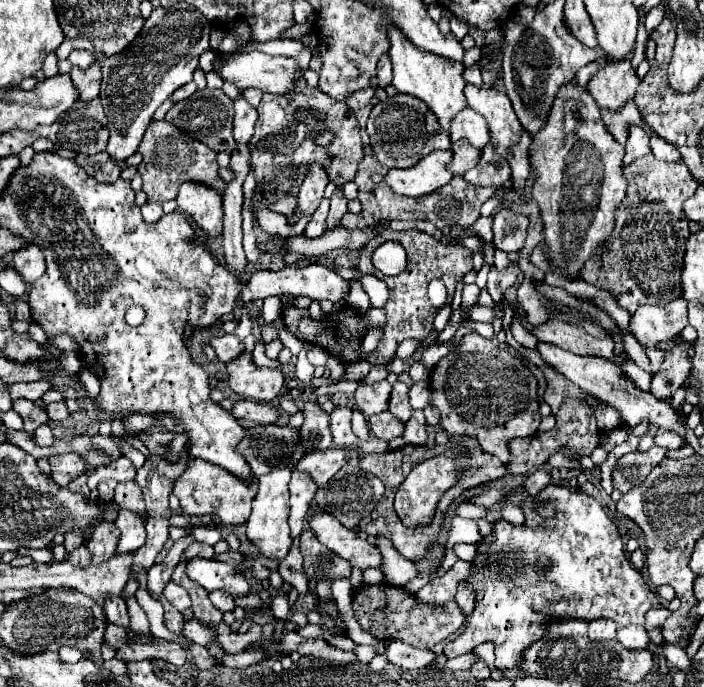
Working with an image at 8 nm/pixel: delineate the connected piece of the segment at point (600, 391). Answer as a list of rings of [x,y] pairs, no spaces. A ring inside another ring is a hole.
[[[538,342],[538,352],[542,354],[546,364],[554,366],[570,382],[574,382],[584,392],[588,392],[588,394],[608,402],[612,408],[616,408],[628,426],[636,426],[636,424],[648,420],[650,424],[656,424],[660,430],[670,430],[680,436],[686,434],[686,430],[688,430],[686,414],[680,414],[668,402],[662,402],[662,400],[654,398],[650,392],[638,388],[634,382],[628,380],[628,376],[622,372],[622,368],[616,362],[600,358],[600,356],[578,356],[578,354],[572,354],[568,350],[562,350],[562,348],[558,348],[554,344],[546,344],[546,342]]]

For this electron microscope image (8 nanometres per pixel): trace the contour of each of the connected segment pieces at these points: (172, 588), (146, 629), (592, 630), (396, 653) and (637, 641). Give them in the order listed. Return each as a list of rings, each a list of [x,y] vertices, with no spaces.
[[[168,582],[166,588],[164,588],[164,598],[178,610],[178,612],[184,612],[190,608],[190,598],[188,598],[188,592],[182,588],[182,586],[176,586],[174,582]]]
[[[128,596],[128,598],[126,598],[126,606],[128,606],[128,614],[130,614],[130,628],[132,628],[136,634],[150,636],[150,622],[148,622],[144,610],[138,606],[136,598],[134,598],[134,596]]]
[[[606,618],[590,622],[588,636],[590,636],[590,640],[612,640],[612,638],[616,638],[616,624],[608,622]]]
[[[388,640],[386,658],[388,658],[388,662],[392,662],[404,670],[414,670],[414,668],[424,668],[424,666],[432,664],[436,654],[432,650],[412,648],[400,640]]]
[[[624,626],[618,630],[618,642],[624,648],[646,650],[650,644],[650,638],[648,638],[648,632],[644,630],[644,626]]]

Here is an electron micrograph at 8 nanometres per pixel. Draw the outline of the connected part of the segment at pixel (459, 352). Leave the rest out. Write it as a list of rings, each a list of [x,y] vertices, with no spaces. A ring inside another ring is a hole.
[[[468,332],[460,338],[454,352],[440,358],[430,374],[430,404],[440,410],[440,426],[452,436],[472,436],[480,442],[480,448],[488,454],[498,456],[502,462],[508,462],[508,440],[534,436],[540,424],[540,406],[538,406],[538,380],[536,376],[506,350],[500,350],[494,340],[482,338],[476,332]]]

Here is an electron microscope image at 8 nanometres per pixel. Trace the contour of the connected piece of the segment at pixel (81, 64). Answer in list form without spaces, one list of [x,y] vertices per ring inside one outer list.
[[[74,50],[74,52],[68,56],[68,60],[70,60],[74,66],[78,66],[78,68],[88,68],[96,58],[94,58],[94,54],[90,54],[88,50]]]

